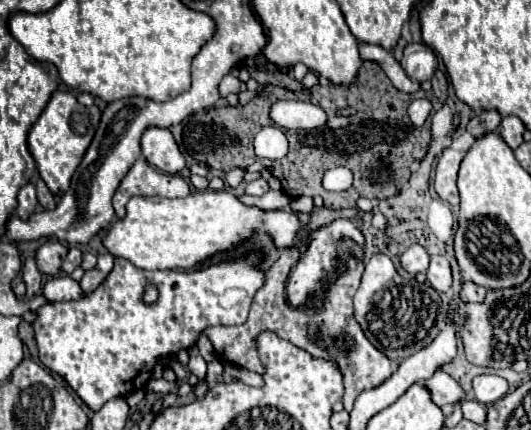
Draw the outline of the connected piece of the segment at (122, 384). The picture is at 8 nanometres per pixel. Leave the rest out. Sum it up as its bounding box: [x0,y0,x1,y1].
[33,255,265,411]

